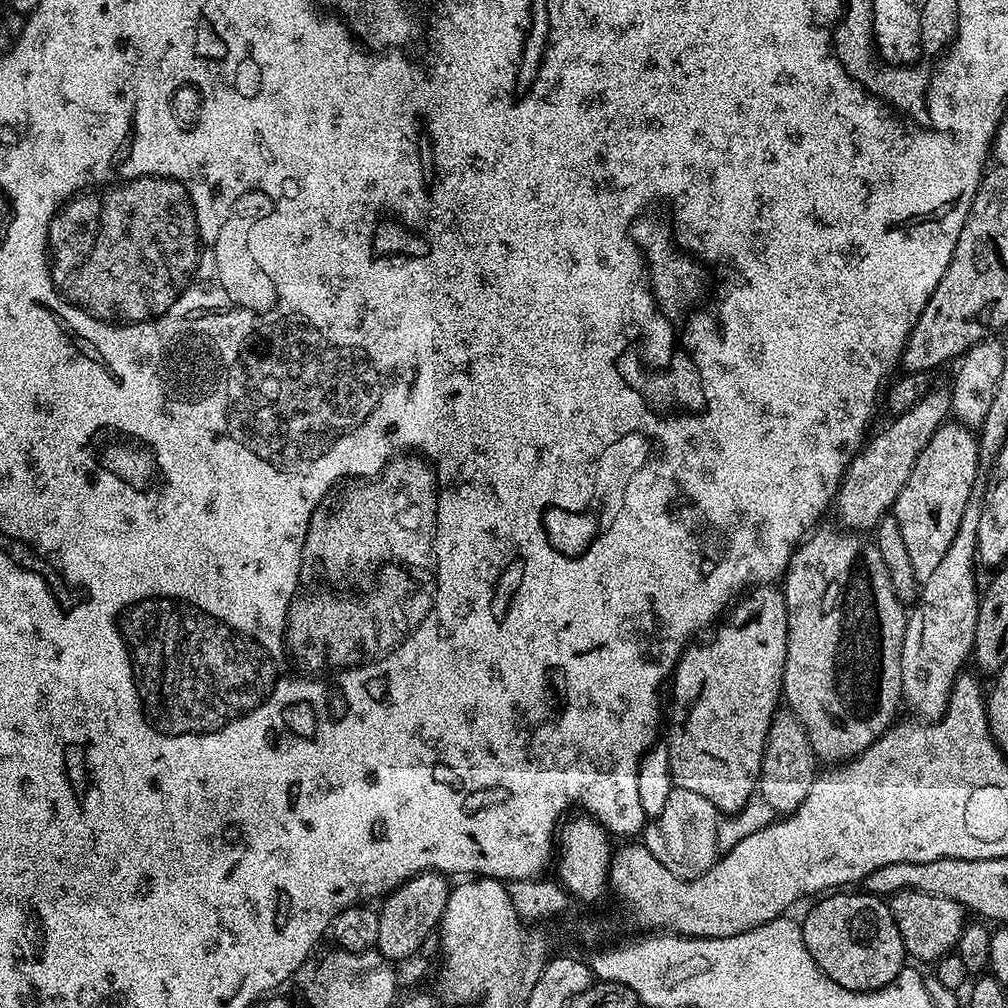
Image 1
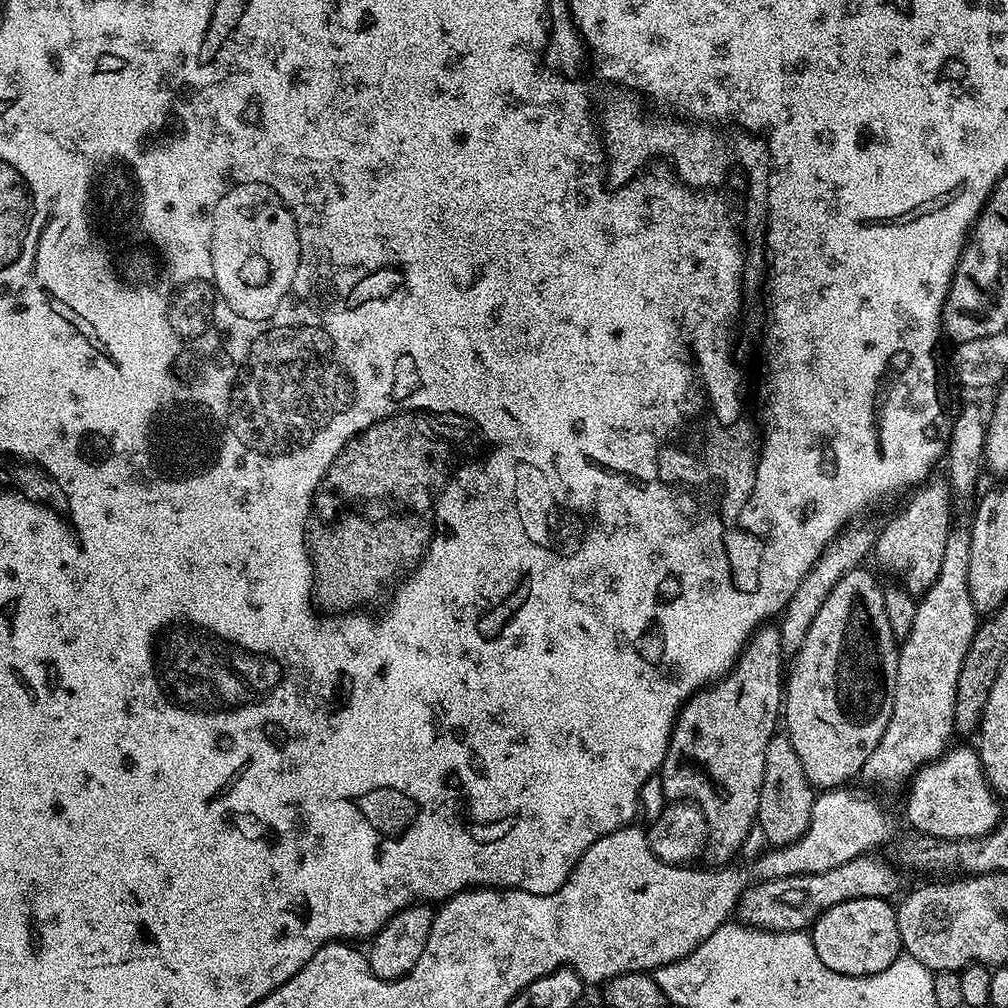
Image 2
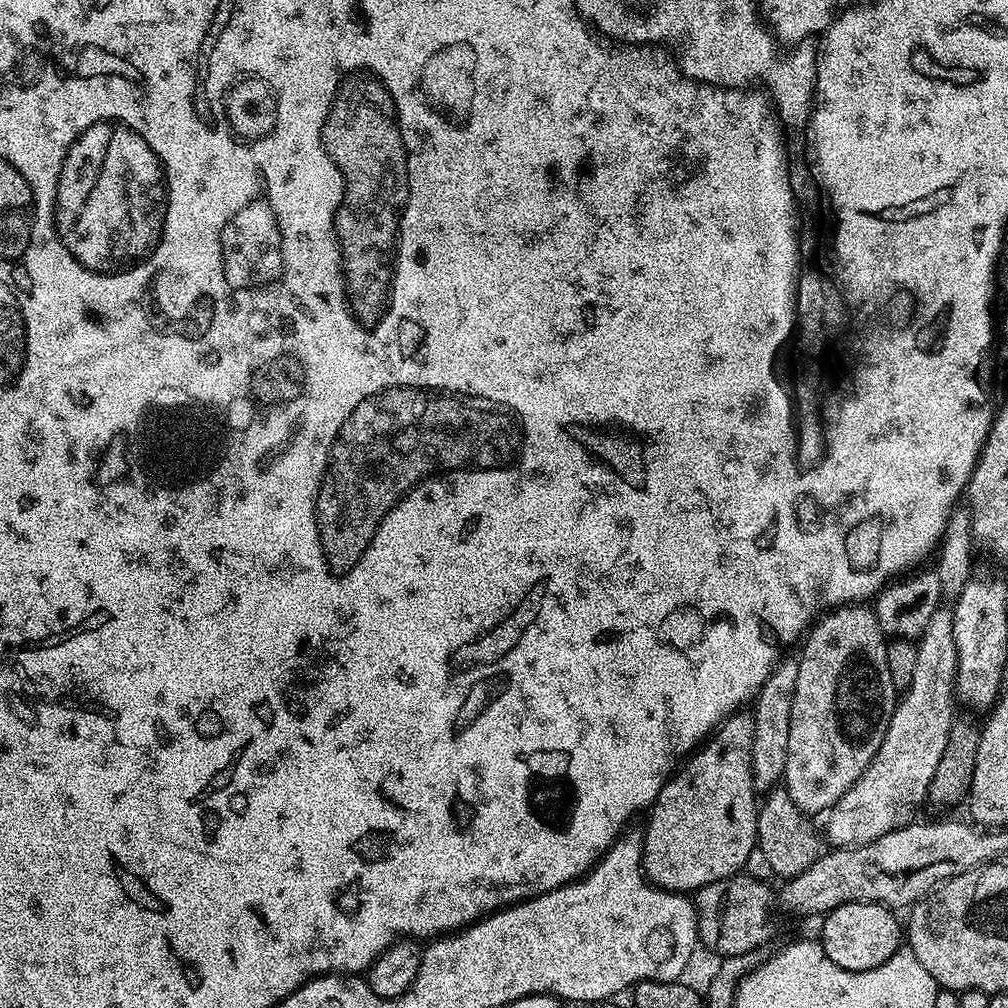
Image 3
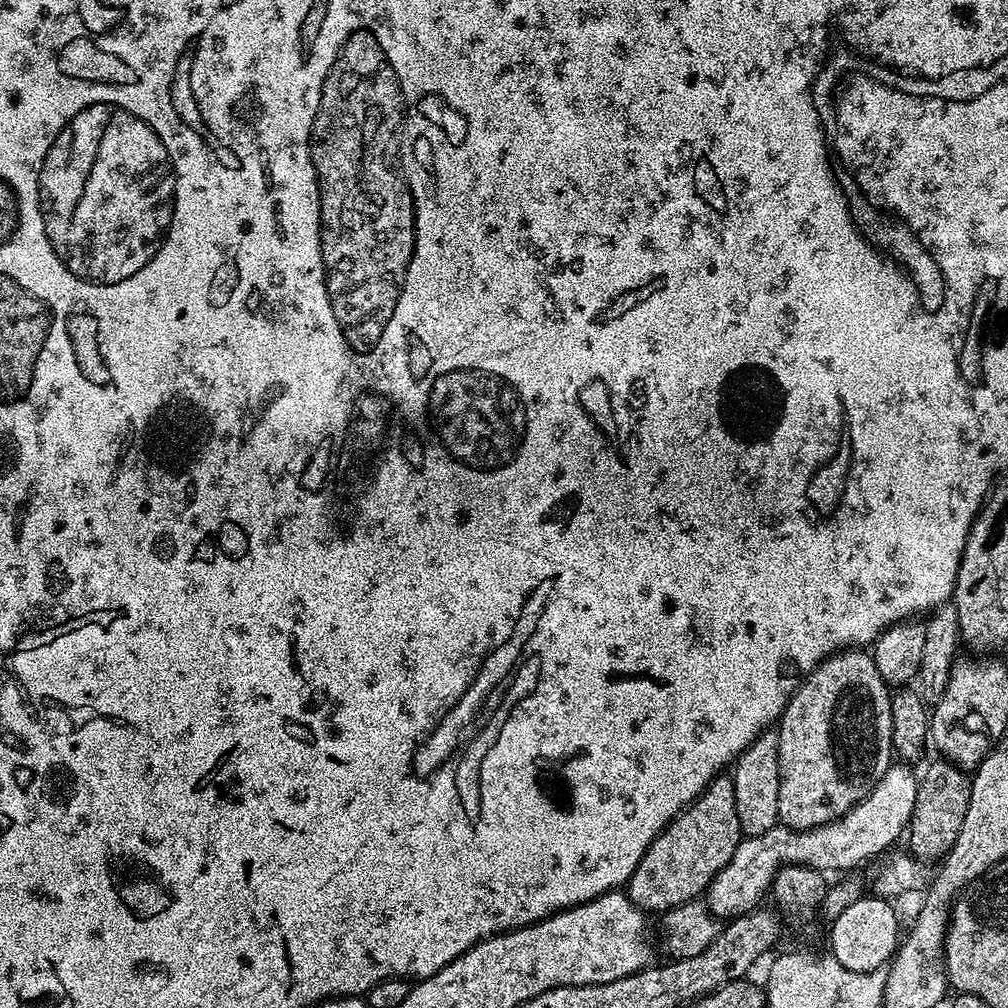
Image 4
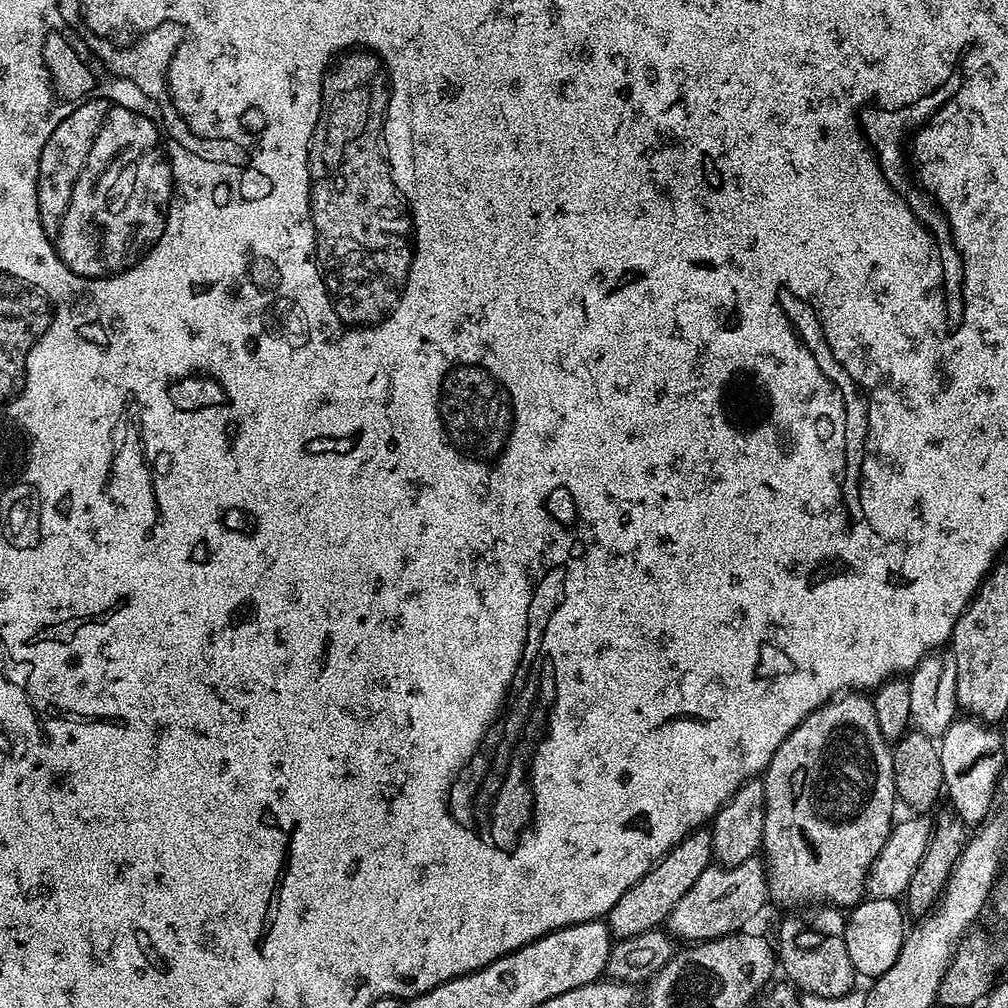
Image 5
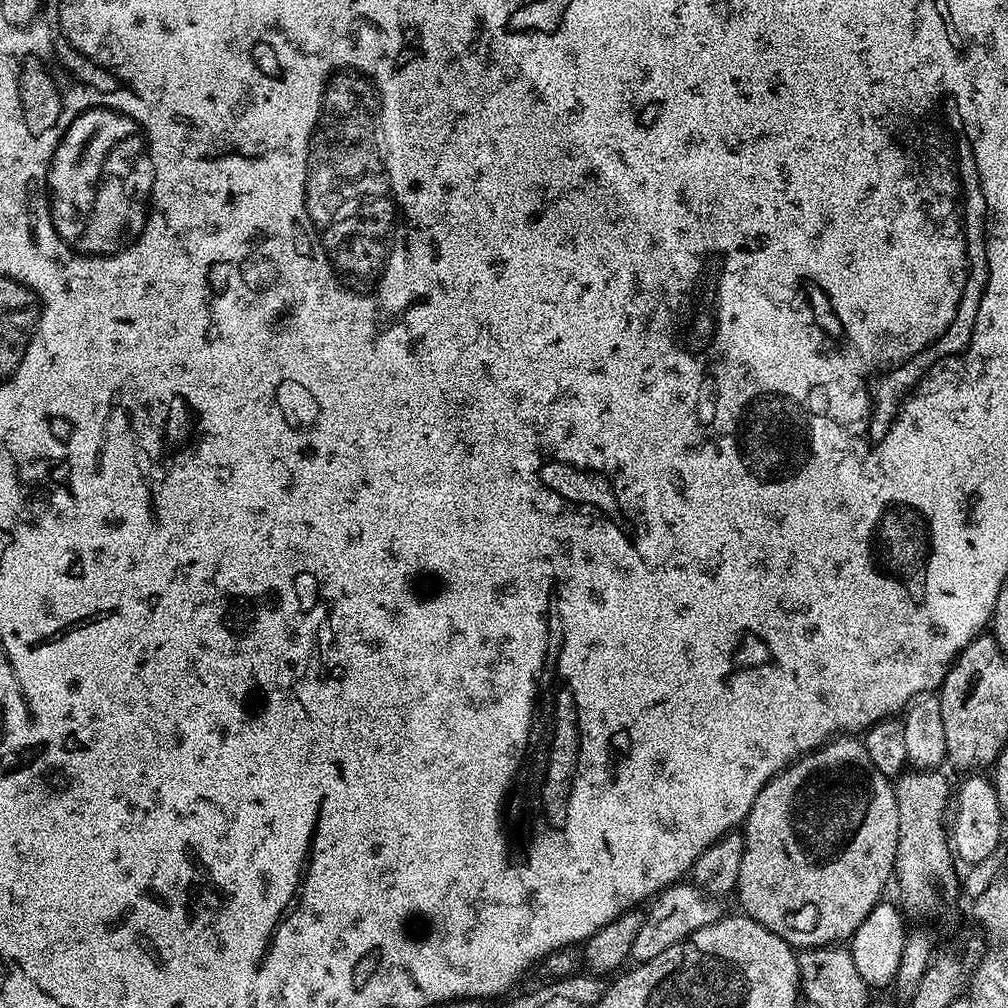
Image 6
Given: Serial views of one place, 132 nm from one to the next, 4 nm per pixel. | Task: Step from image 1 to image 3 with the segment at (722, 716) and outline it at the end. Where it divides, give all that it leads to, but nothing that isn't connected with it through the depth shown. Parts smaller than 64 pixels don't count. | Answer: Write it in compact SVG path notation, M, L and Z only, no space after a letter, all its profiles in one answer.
M747 711L729 716L662 786L647 813L648 825L642 828L644 874L649 884L667 892L695 894L710 882L747 869L750 854L758 846L758 793L752 777L754 726Z

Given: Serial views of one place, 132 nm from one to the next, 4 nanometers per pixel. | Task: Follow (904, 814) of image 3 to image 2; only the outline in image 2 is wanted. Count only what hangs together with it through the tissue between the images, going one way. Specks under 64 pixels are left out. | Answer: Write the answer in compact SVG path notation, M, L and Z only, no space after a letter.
M956 526L949 531L948 537L946 538L946 554L942 554L942 570L938 570L938 578L934 578L934 584L930 586L930 590L926 590L924 595L917 599L914 626L910 629L910 634L906 634L906 638L899 645L898 651L900 657L898 658L898 674L896 675L896 685L894 686L894 706L890 714L890 722L886 726L886 730L882 734L878 746L874 746L874 754L870 754L870 758L866 758L866 762L864 763L862 780L865 780L868 784L889 784L892 788L898 787L899 784L907 785L912 777L915 776L925 764L929 764L931 760L937 760L939 756L943 756L950 744L948 739L953 739L952 719L954 718L954 702L956 701L956 687L958 686L958 670L962 670L964 655L966 654L966 650L970 650L970 642L974 638L978 623L978 613L974 602L970 598L970 582L968 581L969 570L970 531L967 527L959 528L959 526Z

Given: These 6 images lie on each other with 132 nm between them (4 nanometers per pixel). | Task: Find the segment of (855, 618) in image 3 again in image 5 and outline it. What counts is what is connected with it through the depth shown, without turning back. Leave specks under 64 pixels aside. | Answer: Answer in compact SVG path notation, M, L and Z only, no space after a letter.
M860 690L841 692L827 700L822 707L814 710L790 735L778 746L774 758L770 758L768 767L762 773L764 789L766 790L766 826L764 827L764 842L762 859L768 874L768 895L771 903L781 904L784 910L796 910L801 906L835 906L841 910L851 909L865 899L865 880L872 863L878 858L879 851L885 845L887 836L893 825L898 797L894 786L894 766L892 765L892 748L890 742L878 727L878 714L872 705L871 695Z

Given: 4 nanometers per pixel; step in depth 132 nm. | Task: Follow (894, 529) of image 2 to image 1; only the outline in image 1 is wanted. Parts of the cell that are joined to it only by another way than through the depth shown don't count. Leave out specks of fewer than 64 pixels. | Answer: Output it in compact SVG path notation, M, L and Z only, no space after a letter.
M959 422L941 424L926 443L925 448L918 454L917 461L910 470L909 480L902 486L896 498L894 515L899 529L902 530L902 542L906 542L906 551L910 553L914 574L920 582L930 578L938 562L942 562L943 555L950 548L950 542L957 533L958 522L962 520L962 510L966 508L966 502L974 494L972 486L976 482L976 470L980 470L982 465L977 437L973 433L971 436L968 432L971 431Z

